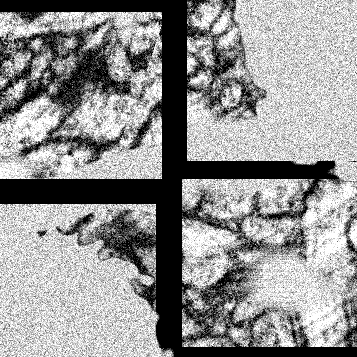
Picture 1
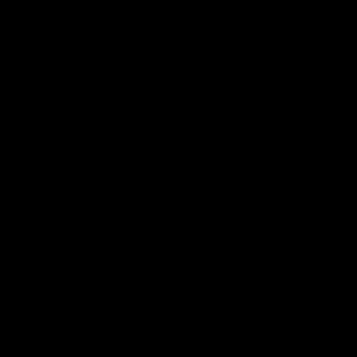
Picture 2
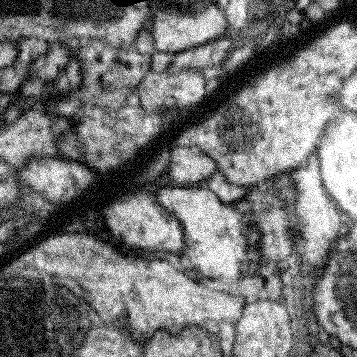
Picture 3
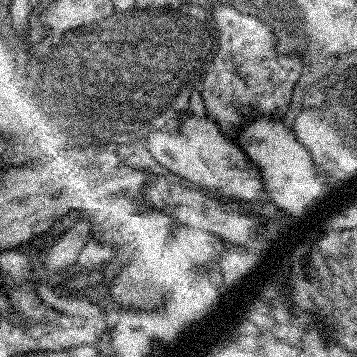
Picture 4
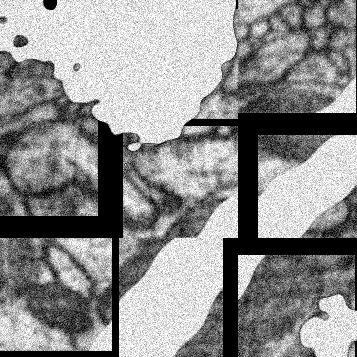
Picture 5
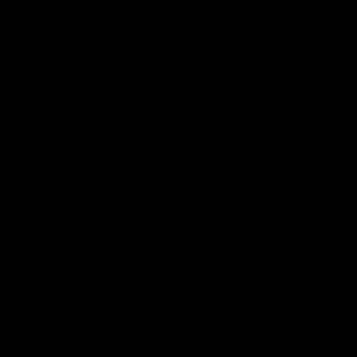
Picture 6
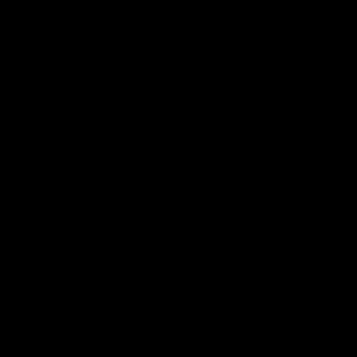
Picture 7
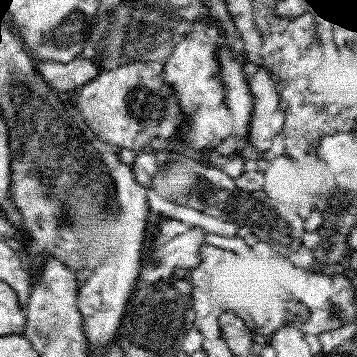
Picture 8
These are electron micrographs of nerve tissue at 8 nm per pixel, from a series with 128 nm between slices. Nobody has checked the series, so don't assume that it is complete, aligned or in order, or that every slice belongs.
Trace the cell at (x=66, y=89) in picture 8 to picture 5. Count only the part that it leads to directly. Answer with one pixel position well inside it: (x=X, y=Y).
(x=71, y=275)

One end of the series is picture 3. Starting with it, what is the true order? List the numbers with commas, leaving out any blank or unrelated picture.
3, 1, 4, 5, 8

